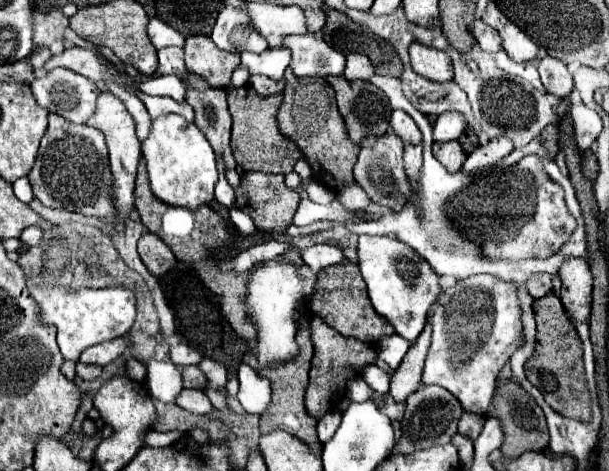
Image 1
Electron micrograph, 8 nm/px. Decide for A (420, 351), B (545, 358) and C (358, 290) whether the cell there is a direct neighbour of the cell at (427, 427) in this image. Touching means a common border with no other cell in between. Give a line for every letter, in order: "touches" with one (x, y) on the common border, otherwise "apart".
A: touches (413, 392)
B: apart
C: apart

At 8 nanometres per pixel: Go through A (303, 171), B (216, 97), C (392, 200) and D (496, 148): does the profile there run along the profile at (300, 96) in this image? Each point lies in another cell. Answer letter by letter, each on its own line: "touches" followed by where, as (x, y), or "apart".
A: touches (309, 166)
B: apart
C: touches (355, 163)
D: apart

